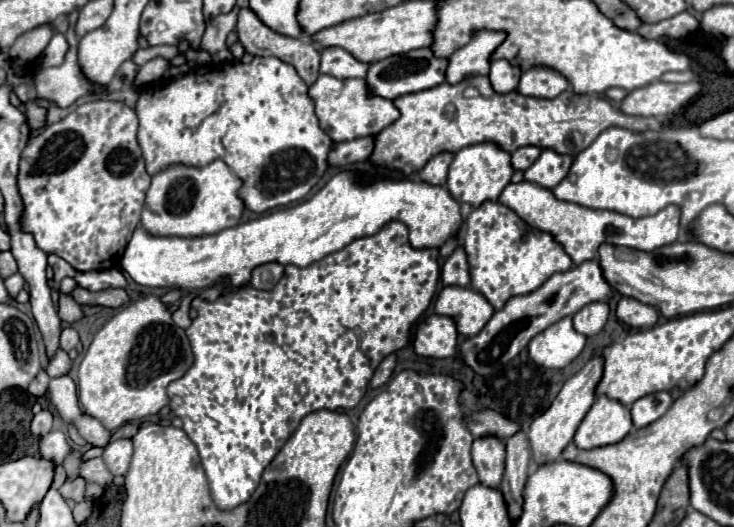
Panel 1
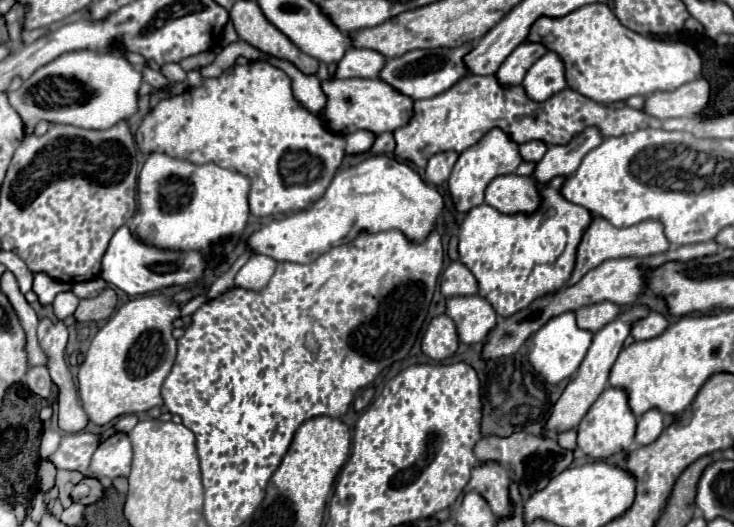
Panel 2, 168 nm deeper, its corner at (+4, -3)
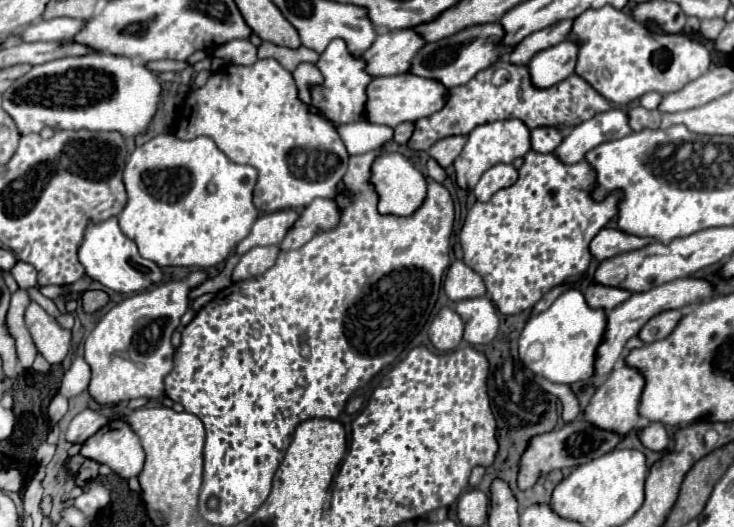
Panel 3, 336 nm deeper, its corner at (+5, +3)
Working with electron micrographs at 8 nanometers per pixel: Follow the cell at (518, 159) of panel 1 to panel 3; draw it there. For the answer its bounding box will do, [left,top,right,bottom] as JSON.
[531,127,563,153]

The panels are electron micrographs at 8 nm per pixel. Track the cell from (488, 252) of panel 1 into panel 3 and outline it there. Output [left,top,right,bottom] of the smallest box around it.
[459,151,621,315]

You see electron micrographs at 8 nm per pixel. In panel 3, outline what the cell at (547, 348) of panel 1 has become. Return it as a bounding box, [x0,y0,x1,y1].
[519,289,605,383]

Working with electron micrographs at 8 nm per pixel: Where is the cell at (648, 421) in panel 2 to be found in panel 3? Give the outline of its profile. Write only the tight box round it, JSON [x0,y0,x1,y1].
[639,423,669,451]

